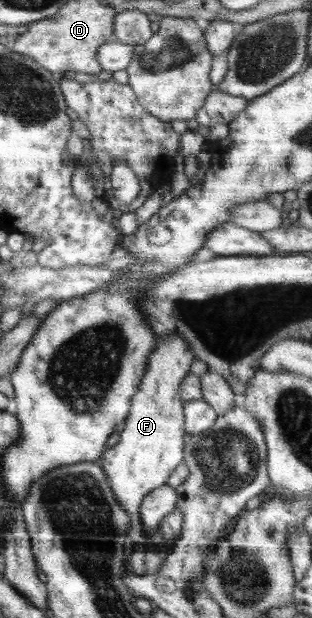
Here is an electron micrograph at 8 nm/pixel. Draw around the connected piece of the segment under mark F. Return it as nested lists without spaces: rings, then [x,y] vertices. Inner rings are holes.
[[[170,332],[170,336],[159,338],[156,348],[150,352],[150,359],[146,364],[146,372],[142,376],[142,382],[138,386],[138,392],[132,396],[129,414],[126,416],[126,427],[120,433],[120,441],[112,448],[107,448],[101,456],[98,464],[102,467],[106,477],[109,479],[112,492],[115,494],[118,504],[126,510],[130,516],[130,529],[126,531],[128,545],[146,542],[147,533],[140,521],[140,505],[142,499],[154,489],[166,484],[166,480],[175,471],[175,468],[183,462],[185,445],[185,423],[184,423],[184,400],[180,397],[180,383],[186,374],[190,373],[190,367],[194,361],[194,350],[186,344],[186,340],[178,332]]]

